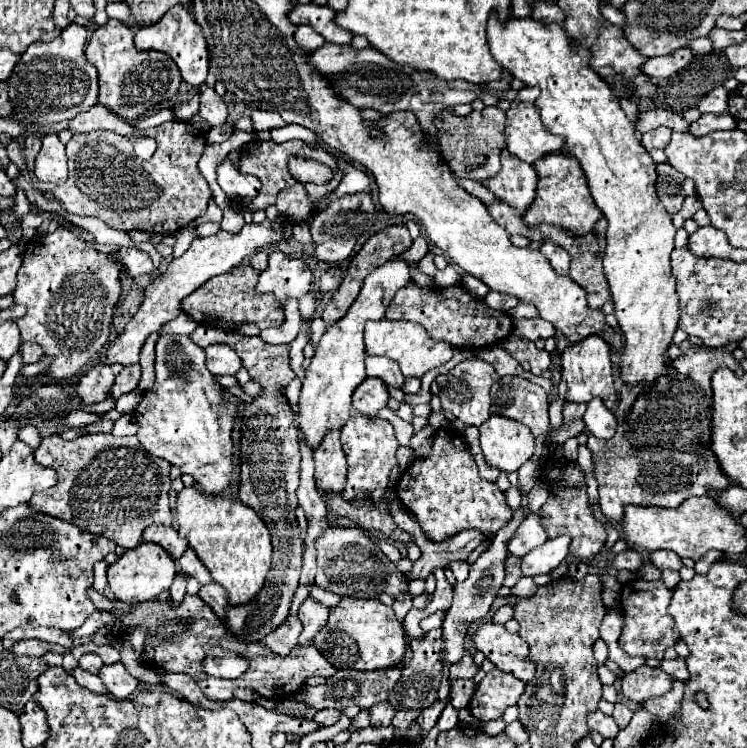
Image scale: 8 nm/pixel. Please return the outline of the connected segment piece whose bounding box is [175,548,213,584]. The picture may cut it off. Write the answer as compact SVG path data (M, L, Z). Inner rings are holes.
M187 548L185 556L181 556L175 564L177 564L177 568L179 568L179 570L183 570L183 572L187 572L189 576L197 578L201 584L209 584L209 582L213 580L213 578L211 578L211 574L209 574L209 570L199 562L197 554L195 554L191 548Z

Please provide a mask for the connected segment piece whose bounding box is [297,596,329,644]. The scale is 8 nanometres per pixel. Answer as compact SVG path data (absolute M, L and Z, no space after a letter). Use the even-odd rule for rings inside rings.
M311 596L301 604L299 608L299 618L303 622L303 632L301 632L301 644L307 644L317 630L321 630L321 626L325 626L327 618L329 618L329 608L325 608L323 604L319 604L317 600L313 600Z

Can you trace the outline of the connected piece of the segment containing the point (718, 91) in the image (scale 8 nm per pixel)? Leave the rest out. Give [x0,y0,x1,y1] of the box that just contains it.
[699,86,729,112]

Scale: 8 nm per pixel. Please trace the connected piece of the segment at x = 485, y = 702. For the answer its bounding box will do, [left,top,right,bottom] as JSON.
[469,668,525,722]

